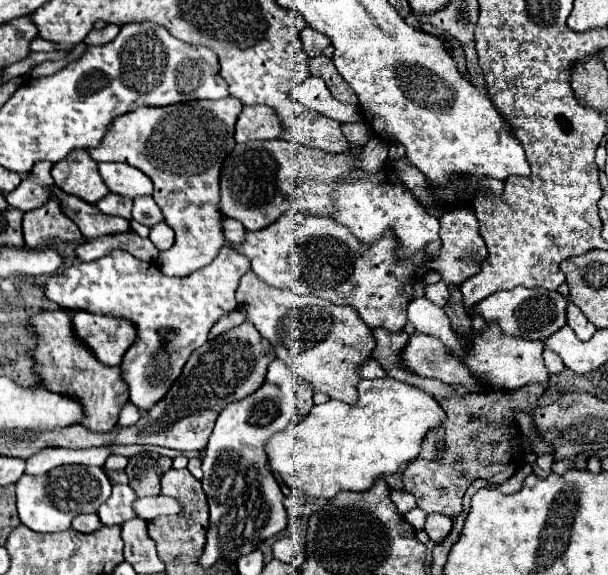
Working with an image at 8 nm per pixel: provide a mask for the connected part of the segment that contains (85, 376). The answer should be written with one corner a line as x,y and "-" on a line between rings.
63,310
43,312
31,318
31,324
35,326
39,336
39,344
35,348
35,370
41,378
41,386
51,388
53,392
79,396
79,400
83,400
83,406
87,408
83,426
97,432
109,432
119,420
121,406
129,400
129,386
123,380
121,366
105,366
103,362
99,362
91,348
79,336
75,336
71,314

